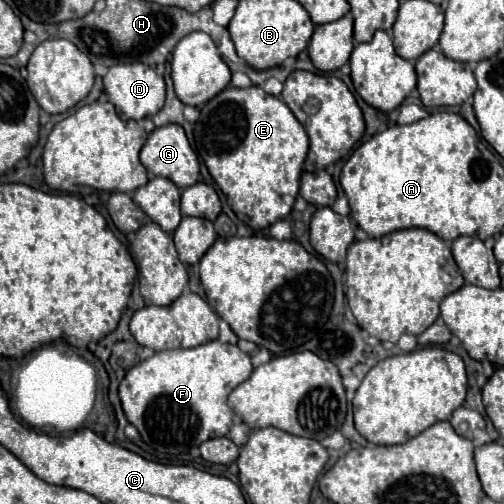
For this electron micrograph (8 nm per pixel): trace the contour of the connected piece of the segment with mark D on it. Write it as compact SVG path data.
M133 62L133 64L115 64L109 68L107 76L103 78L105 92L109 96L109 102L115 104L117 112L125 114L131 120L143 120L147 116L155 116L165 102L165 80L155 72L155 68Z

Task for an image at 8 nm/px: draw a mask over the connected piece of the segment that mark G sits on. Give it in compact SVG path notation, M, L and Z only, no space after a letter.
M167 124L167 126L155 128L149 134L145 146L141 148L141 156L139 158L141 158L141 164L147 168L149 174L169 178L177 188L189 188L191 184L199 182L199 160L197 160L197 154L189 146L185 130L179 124Z

